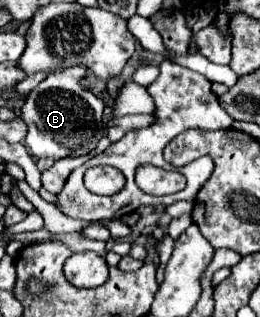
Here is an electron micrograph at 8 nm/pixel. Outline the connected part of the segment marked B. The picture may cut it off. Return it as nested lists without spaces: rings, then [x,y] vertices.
[[[80,67],[66,69],[62,73],[52,73],[28,93],[22,105],[22,119],[28,127],[24,145],[30,149],[32,157],[62,159],[62,157],[86,155],[104,137],[104,125],[102,125],[104,103],[100,97],[96,97],[94,93],[86,91],[80,85],[80,77],[84,75],[86,69]]]

